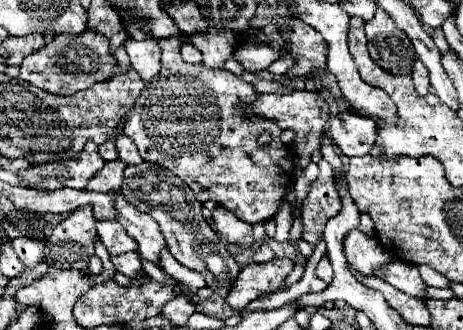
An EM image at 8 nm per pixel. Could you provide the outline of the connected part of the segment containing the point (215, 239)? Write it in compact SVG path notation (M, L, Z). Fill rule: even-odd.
M149 162L127 166L121 194L129 204L139 208L141 212L147 212L159 224L167 248L179 264L199 272L205 278L207 288L215 290L219 296L225 298L229 294L229 288L233 288L233 280L237 280L241 266L233 260L225 244L207 224L207 220L201 214L201 204L193 196L193 190L181 184L179 176L173 176L173 172L169 172L167 168Z

